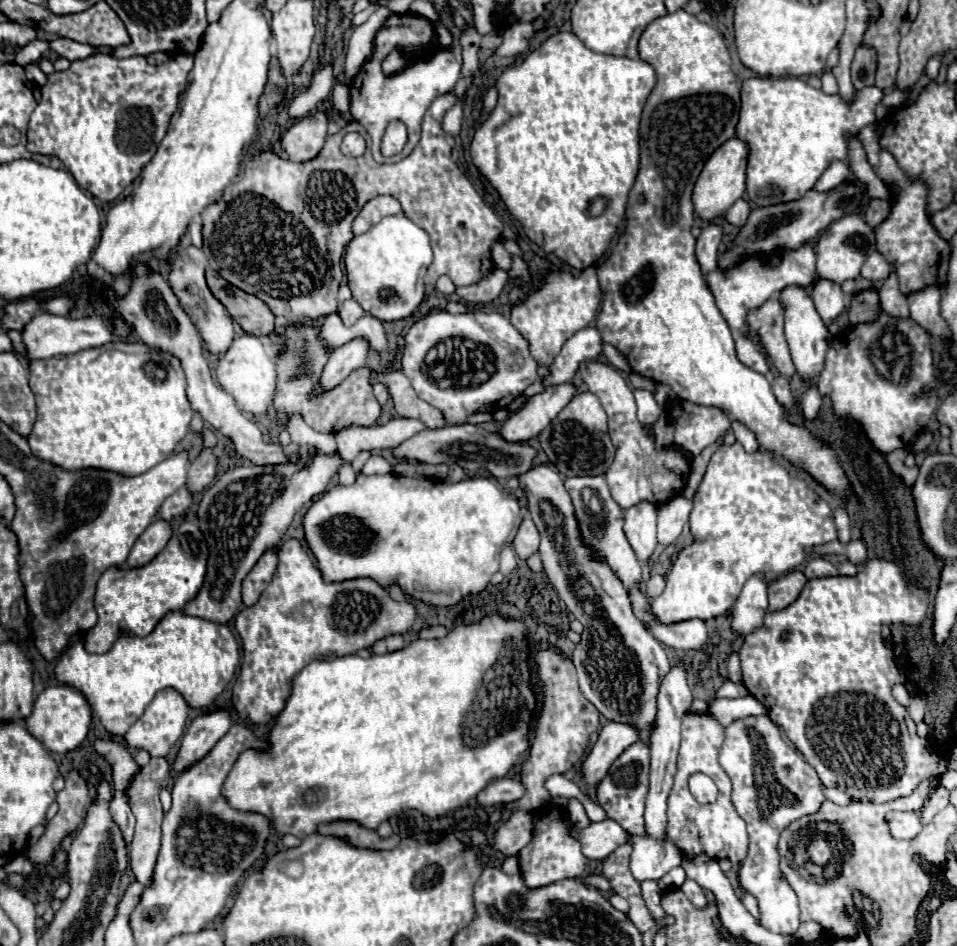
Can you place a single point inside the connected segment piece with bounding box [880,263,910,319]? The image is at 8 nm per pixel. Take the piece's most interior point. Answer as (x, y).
(894, 304)

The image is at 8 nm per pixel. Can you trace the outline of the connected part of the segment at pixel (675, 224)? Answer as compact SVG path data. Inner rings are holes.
M680 9L654 19L644 29L638 53L642 61L656 69L658 83L650 93L642 113L640 171L628 199L626 231L612 249L612 255L598 267L604 299L596 319L596 329L602 333L606 343L616 347L628 359L632 373L654 379L656 383L670 385L672 391L684 401L726 411L728 417L742 421L756 433L762 449L782 453L792 463L802 465L826 489L852 497L850 483L836 459L836 453L826 443L814 439L808 429L790 425L784 417L782 405L778 405L774 399L768 379L738 361L730 327L720 315L714 297L706 287L700 263L694 253L696 239L690 233L694 221L692 189L708 157L724 141L736 135L740 115L740 87L736 75L730 69L730 53L724 45L724 39L714 27L700 23L694 15Z

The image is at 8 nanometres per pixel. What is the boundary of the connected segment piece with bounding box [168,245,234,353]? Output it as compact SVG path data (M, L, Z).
M188 245L188 247L178 251L178 255L176 255L174 263L172 263L172 271L168 275L168 283L170 283L172 291L174 291L174 295L178 297L182 309L190 315L190 319L198 327L200 337L204 339L208 349L212 353L222 353L222 351L226 351L230 347L230 343L234 339L234 325L232 325L232 319L230 319L228 311L224 309L224 305L212 297L212 293L210 293L210 289L206 285L206 279L204 279L206 265L208 265L208 259L206 259L204 251L194 247L194 245Z

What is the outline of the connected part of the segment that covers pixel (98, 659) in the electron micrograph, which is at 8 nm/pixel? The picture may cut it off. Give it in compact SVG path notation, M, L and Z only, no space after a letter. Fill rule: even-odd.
M176 611L168 613L148 637L120 635L112 649L102 655L88 653L82 641L74 641L58 657L54 673L60 683L76 687L88 697L110 735L122 737L164 687L180 691L194 709L210 707L232 681L238 661L240 649L228 625L216 625Z

